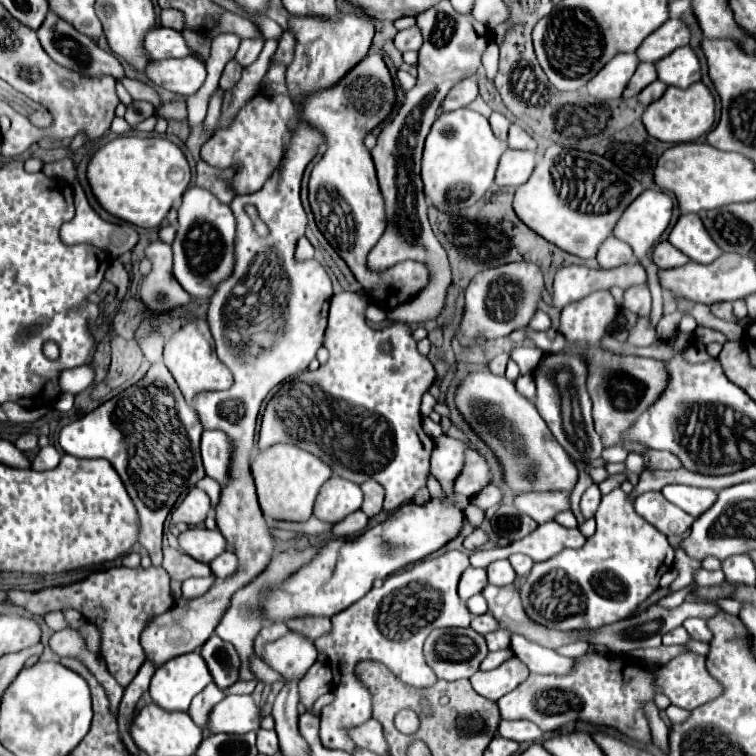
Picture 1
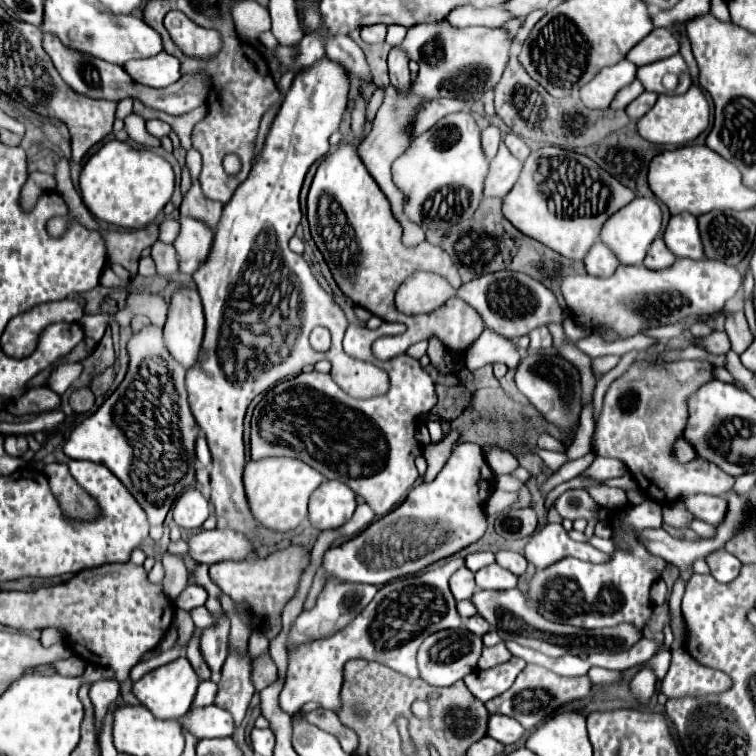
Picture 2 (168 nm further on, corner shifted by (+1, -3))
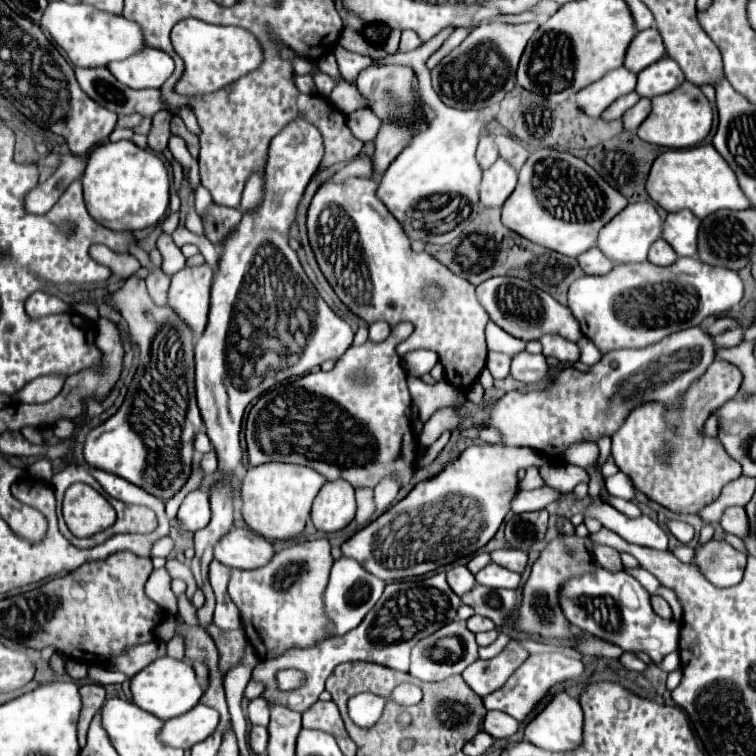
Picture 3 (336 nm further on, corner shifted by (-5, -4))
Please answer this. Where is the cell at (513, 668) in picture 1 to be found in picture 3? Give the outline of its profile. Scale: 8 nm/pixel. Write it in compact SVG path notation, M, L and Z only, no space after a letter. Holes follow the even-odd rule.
M511 640L507 648L491 658L491 660L475 660L471 666L463 670L463 680L469 684L473 692L477 692L481 698L499 690L513 672L527 660L527 652L519 646L517 640Z

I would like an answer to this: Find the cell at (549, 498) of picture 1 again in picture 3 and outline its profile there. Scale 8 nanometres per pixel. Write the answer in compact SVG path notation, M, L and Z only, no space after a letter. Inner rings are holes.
M593 500L587 510L583 512L585 518L595 518L601 522L601 526L613 530L623 540L631 544L639 544L653 550L667 550L669 548L669 534L651 518L639 516L639 518L627 518L613 506Z

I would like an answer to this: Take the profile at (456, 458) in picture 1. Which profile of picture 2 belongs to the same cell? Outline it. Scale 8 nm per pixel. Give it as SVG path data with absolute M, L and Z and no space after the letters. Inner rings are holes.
M459 443L431 483L413 487L403 505L393 513L373 521L357 537L331 547L323 557L323 567L327 575L341 581L371 583L377 587L397 577L417 573L483 537L487 531L483 509L493 491L495 475L485 461L483 447L477 443Z

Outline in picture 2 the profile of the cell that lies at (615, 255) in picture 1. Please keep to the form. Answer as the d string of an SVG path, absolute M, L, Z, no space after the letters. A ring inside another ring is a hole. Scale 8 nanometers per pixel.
M603 243L593 245L593 249L589 249L589 253L585 255L583 263L585 263L587 273L595 277L611 277L615 269L619 267L617 257Z

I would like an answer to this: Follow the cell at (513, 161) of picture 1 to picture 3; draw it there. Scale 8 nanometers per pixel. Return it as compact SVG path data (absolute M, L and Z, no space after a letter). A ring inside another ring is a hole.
M499 158L491 168L483 172L481 180L481 204L483 206L503 206L517 186L517 170L503 158Z

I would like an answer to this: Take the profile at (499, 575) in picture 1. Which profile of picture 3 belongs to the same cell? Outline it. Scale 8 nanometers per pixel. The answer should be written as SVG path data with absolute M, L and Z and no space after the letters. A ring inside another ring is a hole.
M491 562L481 572L477 572L475 578L479 584L489 588L517 588L521 582L521 576L517 572L511 572L495 562Z

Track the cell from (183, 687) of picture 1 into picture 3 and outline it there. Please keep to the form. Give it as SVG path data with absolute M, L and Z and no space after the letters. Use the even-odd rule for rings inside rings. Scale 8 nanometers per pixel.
M163 656L151 662L149 666L145 666L141 672L137 672L131 678L131 694L133 694L133 702L141 710L155 714L161 720L171 720L175 716L189 712L195 704L199 704L203 696L203 688L199 686L193 664L189 660L175 660L175 658Z

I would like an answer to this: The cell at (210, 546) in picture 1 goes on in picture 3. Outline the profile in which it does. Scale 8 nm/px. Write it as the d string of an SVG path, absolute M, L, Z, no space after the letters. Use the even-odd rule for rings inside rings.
M251 528L229 530L213 548L213 558L229 568L253 570L267 564L275 550L269 540L255 534Z

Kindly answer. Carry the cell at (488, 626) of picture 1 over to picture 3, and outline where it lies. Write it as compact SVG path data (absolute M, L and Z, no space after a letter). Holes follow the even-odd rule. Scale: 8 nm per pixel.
M471 616L467 620L467 628L477 634L477 632L489 632L489 630L493 630L495 624L489 618L483 618L483 616Z

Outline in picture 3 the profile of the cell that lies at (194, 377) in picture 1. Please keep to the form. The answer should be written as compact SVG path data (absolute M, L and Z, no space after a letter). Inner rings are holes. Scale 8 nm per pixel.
M209 264L183 268L171 276L169 308L191 328L195 338L199 338L207 326L211 278L213 270Z

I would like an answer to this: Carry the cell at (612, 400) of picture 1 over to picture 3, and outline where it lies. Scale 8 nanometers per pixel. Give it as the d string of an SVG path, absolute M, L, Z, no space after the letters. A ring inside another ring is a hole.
M715 360L691 386L683 392L683 404L679 408L679 428L667 424L667 406L663 402L643 402L629 412L621 430L611 440L611 456L615 464L625 472L637 490L649 500L679 514L697 514L699 508L711 504L721 488L741 476L741 466L727 456L719 440L703 434L703 424L711 416L711 410L733 398L743 382L743 374L737 366ZM671 444L671 454L661 458L661 450Z

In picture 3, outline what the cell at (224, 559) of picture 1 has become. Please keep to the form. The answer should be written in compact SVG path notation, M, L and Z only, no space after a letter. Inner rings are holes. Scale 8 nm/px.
M327 538L309 540L309 542L301 542L301 544L279 550L271 558L271 562L267 562L261 568L255 568L255 570L237 570L235 568L235 570L231 570L229 596L237 604L237 608L241 612L245 634L261 660L277 658L279 654L283 654L283 650L289 650L291 646L313 646L315 642L321 642L323 638L327 638L325 628L329 626L329 622L323 618L321 596L323 596L323 590L329 582L329 570L333 566L333 558L331 558L329 550L331 548L329 548Z

